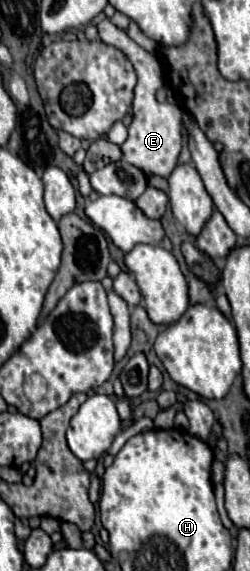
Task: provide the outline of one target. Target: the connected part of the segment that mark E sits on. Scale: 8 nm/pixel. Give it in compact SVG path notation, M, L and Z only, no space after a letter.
M111 19L99 21L97 29L99 29L99 37L105 43L109 43L113 47L119 47L133 61L133 67L135 67L137 77L139 77L137 87L135 87L135 99L133 99L133 123L129 125L127 141L121 145L123 159L129 161L131 165L139 167L147 175L169 177L169 173L175 169L175 163L177 163L177 157L179 157L179 151L181 151L183 111L173 103L159 103L155 99L155 91L159 87L163 87L161 65L159 65L155 55L151 55L149 51L139 47L135 41L131 41L129 35L123 29L119 29L117 25L111 23Z

